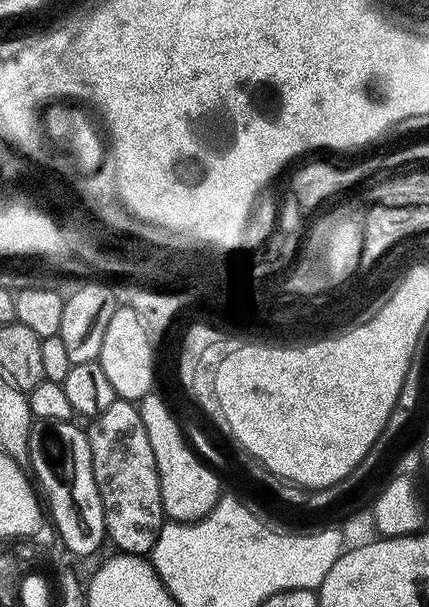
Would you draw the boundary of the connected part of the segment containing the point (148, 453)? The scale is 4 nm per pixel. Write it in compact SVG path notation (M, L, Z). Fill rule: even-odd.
M117 398L115 402L110 404L109 409L104 410L102 415L93 417L89 421L89 424L88 448L90 453L88 453L88 459L91 462L91 469L94 470L93 481L98 486L99 497L102 498L105 535L111 543L112 541L114 542L117 547L115 549L125 555L149 555L152 548L156 545L158 534L161 532L166 523L166 517L162 506L161 483L158 482L157 463L154 462L154 452L150 447L149 435L146 434L145 426L142 424L140 411L135 406L133 401L121 400Z

